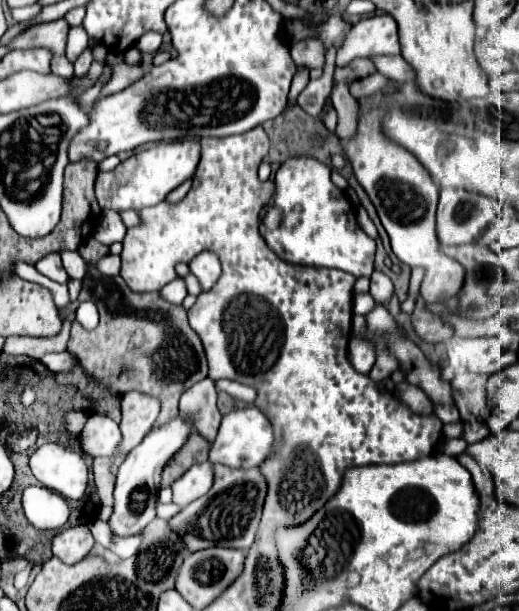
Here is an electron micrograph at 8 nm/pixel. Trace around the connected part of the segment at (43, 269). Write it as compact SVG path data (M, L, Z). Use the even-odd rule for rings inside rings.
M52 252L52 254L44 256L42 260L38 260L36 262L36 270L40 274L48 276L50 280L58 282L58 284L66 284L68 282L68 274L66 274L66 270L62 266L62 258L60 258L58 252Z

